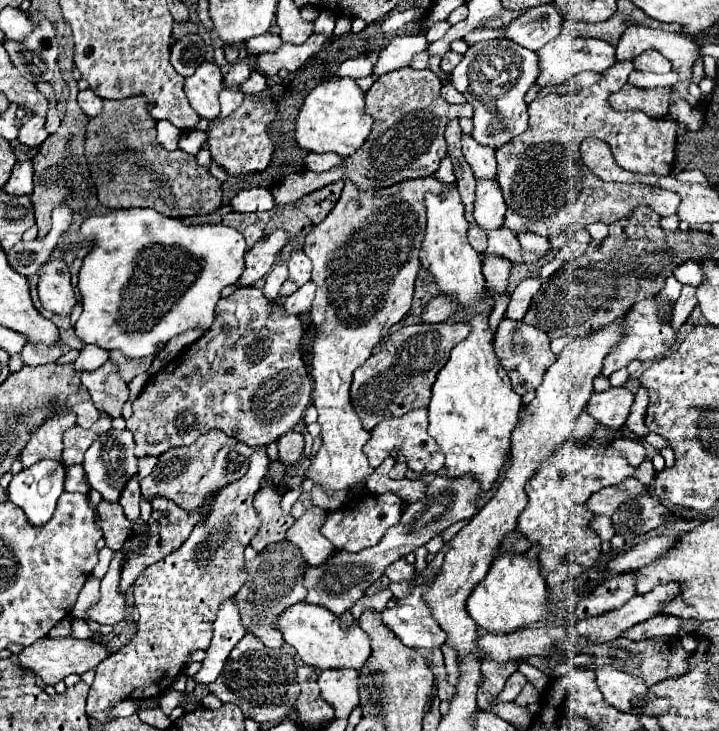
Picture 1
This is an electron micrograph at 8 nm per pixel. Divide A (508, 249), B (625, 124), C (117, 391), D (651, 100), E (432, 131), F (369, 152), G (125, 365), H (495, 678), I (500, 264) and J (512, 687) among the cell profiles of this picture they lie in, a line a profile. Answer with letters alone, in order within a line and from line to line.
A
B
C
D
E F
G
H
I
J

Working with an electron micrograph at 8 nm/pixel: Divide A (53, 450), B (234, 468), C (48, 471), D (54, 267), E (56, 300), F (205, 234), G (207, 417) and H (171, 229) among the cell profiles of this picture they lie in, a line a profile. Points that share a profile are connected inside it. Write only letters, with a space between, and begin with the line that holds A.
A
B
C
D E
F H
G

